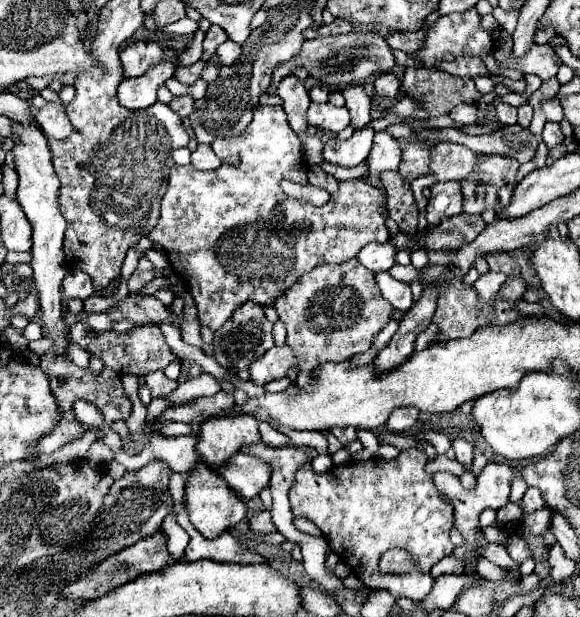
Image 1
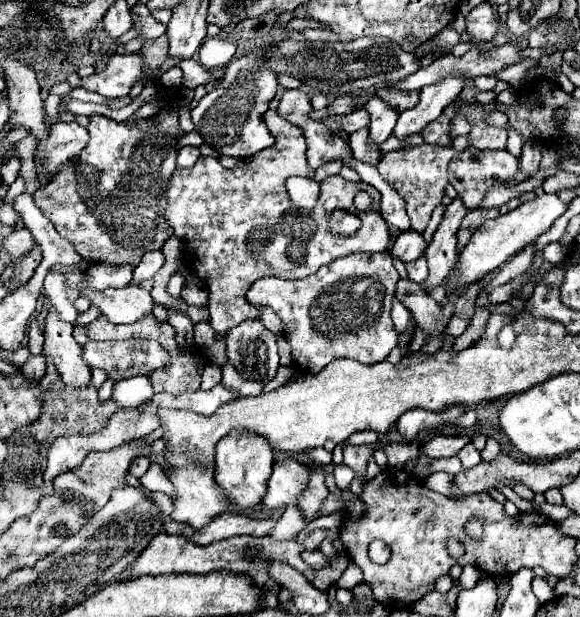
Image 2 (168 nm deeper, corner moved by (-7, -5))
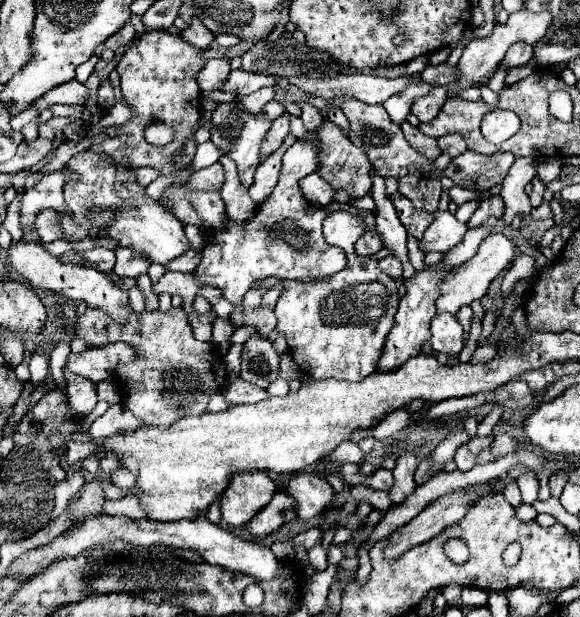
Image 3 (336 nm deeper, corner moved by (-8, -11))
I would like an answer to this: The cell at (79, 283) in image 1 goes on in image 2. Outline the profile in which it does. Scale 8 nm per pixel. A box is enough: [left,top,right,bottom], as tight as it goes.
[83,263,133,291]

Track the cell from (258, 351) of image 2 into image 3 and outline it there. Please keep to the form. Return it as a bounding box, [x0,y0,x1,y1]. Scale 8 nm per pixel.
[240,333,280,389]

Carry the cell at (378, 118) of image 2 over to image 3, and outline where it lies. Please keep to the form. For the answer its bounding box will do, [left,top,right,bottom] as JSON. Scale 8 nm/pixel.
[384,81,434,125]

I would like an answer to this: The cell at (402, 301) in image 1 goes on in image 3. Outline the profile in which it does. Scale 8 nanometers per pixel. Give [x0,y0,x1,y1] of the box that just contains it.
[430,313,464,355]

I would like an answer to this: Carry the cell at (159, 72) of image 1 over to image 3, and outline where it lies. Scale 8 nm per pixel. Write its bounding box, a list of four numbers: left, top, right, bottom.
[180,15,214,49]

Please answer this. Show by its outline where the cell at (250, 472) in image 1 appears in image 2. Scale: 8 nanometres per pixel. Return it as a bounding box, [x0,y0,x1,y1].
[263,459,309,509]

